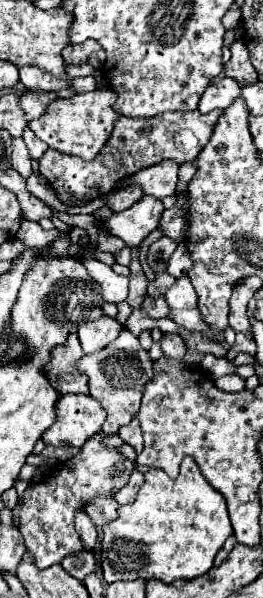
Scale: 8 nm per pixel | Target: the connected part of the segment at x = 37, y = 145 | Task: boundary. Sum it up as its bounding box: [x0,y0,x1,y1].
[22,128,48,160]

